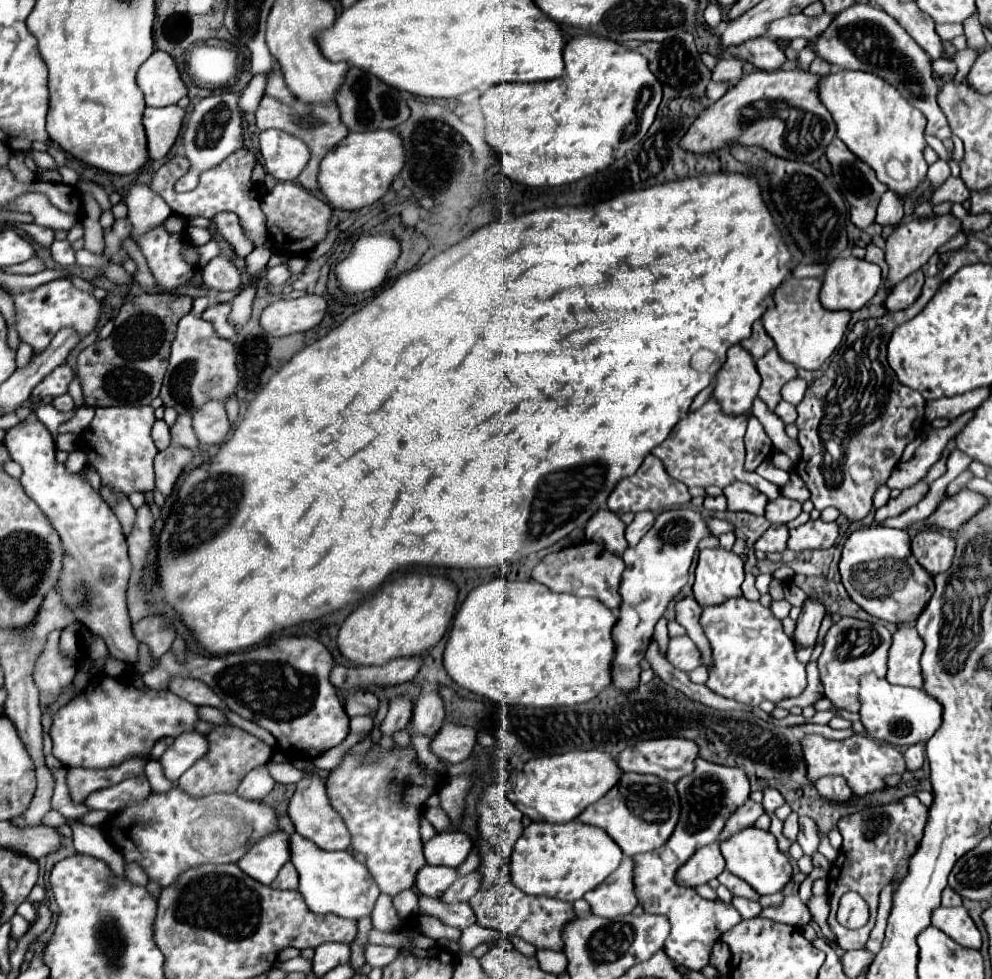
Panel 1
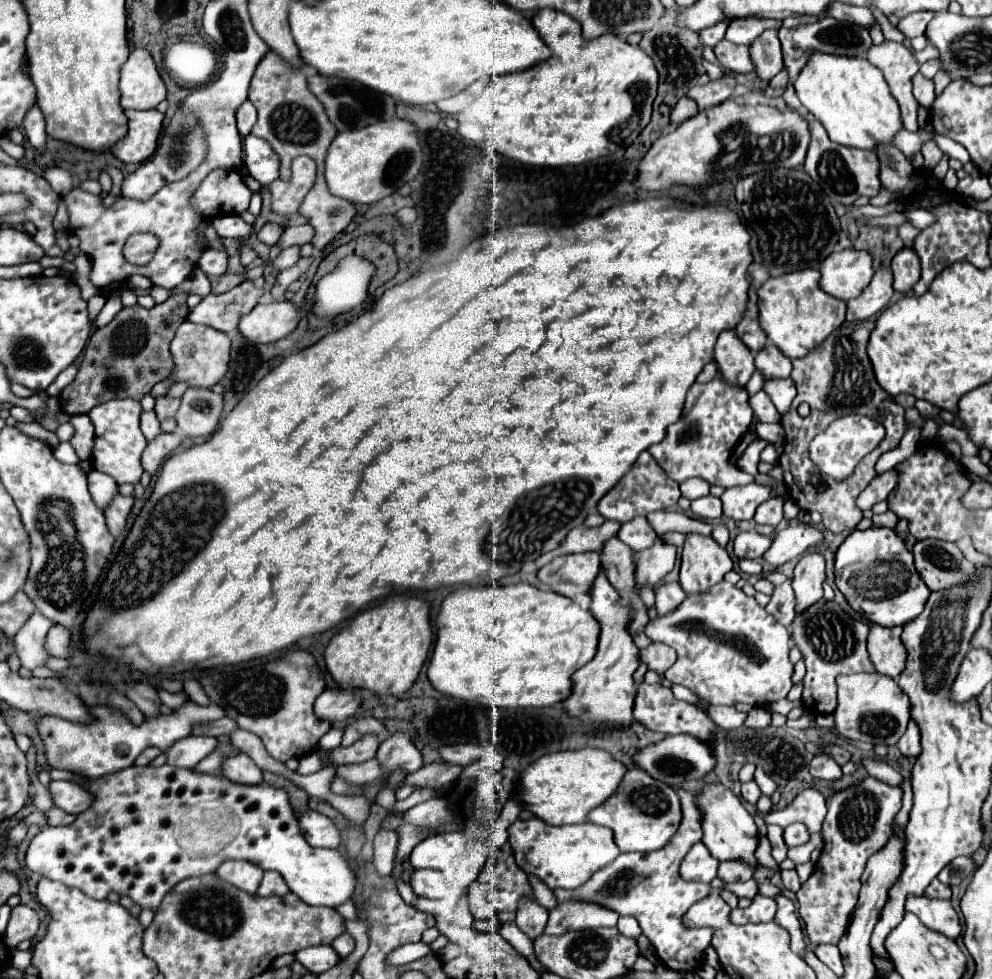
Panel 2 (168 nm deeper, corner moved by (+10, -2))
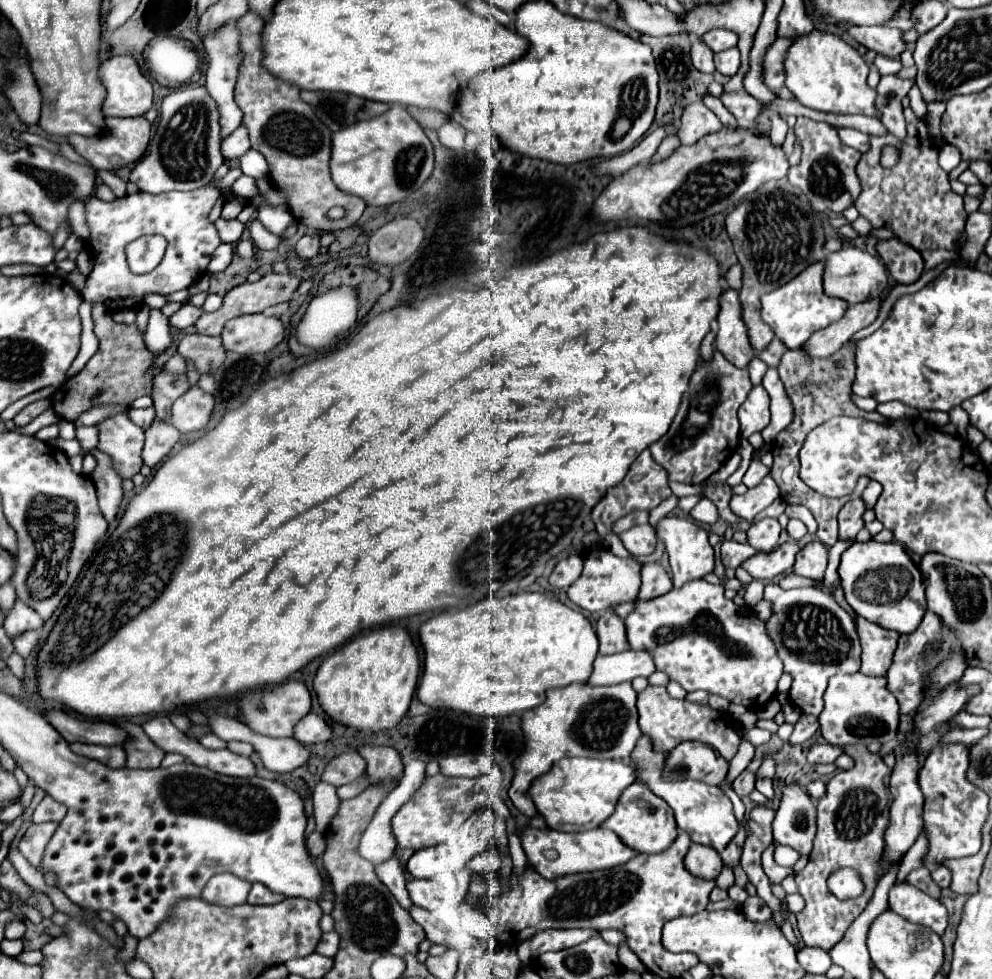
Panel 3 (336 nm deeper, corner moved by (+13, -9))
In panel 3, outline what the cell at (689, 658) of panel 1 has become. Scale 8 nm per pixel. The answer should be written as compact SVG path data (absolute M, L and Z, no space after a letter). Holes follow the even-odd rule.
M628 650L612 656L598 656L594 660L592 676L588 684L620 684L638 676L648 678L656 672L652 656L644 650Z

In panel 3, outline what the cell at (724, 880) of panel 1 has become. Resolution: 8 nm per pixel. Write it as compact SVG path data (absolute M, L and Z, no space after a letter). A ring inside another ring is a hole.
M740 828L740 832L734 836L732 844L728 844L728 848L720 854L720 856L722 856L724 866L734 868L734 866L738 866L738 864L740 864L740 856L742 856L742 846L744 846L744 840L746 840L746 834L744 834L744 830Z

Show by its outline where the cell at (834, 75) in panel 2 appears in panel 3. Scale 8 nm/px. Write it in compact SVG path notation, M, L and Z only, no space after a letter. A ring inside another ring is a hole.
M816 28L808 36L794 40L786 58L786 88L794 98L818 112L830 114L864 114L880 120L880 110L876 108L876 90L866 84L868 66L862 56L848 46L842 38L828 30Z

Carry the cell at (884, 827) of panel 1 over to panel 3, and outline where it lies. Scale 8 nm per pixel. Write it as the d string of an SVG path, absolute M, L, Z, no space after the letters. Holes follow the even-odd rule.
M850 744L844 748L844 752L856 760L856 766L852 770L834 774L826 784L826 794L818 802L818 830L814 848L810 852L806 868L796 874L798 894L806 900L804 910L796 914L798 930L806 946L818 946L824 950L832 950L842 940L848 926L872 898L874 886L880 878L876 860L880 860L880 852L884 848L884 824L888 824L888 808L892 804L892 794L888 788L892 770L884 764L884 760L878 754L870 754L862 744ZM840 868L854 868L860 874L864 884L862 896L838 900L828 890L828 876Z

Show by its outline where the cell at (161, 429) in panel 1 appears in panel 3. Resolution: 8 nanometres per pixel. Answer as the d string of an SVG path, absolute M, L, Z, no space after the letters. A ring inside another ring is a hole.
M130 408L130 420L132 420L136 426L140 426L142 430L146 430L146 428L150 428L150 426L154 424L156 412L154 412L154 408L144 408L144 410L134 410L134 408Z

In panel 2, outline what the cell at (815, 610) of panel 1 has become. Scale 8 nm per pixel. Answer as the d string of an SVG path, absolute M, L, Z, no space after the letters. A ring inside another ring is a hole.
M805 553L795 565L793 589L797 595L797 611L805 611L823 597L825 557L819 553Z

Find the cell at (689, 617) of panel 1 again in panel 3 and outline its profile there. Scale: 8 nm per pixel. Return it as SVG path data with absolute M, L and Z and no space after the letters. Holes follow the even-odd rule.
M654 562L642 566L642 588L638 600L652 600L656 596L664 596L672 590L672 580L666 570Z

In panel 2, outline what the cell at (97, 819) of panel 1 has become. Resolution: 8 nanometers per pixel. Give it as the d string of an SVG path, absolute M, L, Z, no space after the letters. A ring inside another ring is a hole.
M53 807L53 809L45 811L43 815L45 815L45 819L47 819L47 825L49 825L49 827L59 827L59 825L69 825L69 823L73 823L73 821L75 821L75 815L67 813L67 811L59 809L59 807Z

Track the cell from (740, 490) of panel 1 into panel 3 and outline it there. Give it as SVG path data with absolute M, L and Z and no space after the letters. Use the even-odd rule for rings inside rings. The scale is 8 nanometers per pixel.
M768 474L768 476L764 476L764 480L758 486L750 488L746 494L742 494L742 496L734 494L730 498L730 508L732 508L732 512L738 518L742 518L742 520L746 520L746 522L752 524L754 516L758 512L762 512L766 506L770 506L778 496L780 496L778 486L772 480L772 476Z

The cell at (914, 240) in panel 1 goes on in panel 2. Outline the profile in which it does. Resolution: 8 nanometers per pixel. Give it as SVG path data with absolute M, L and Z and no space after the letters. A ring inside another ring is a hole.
M877 269L873 281L863 289L863 293L851 301L847 301L845 323L863 321L879 311L883 311L893 297L893 273L891 269Z

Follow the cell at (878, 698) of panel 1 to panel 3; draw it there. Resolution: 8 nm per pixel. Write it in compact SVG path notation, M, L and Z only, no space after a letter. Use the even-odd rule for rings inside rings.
M862 672L856 674L842 674L842 676L834 676L828 682L828 688L824 692L824 710L818 716L820 720L820 730L822 736L836 746L846 746L846 744L870 744L870 738L876 738L880 744L888 744L896 738L898 734L898 722L900 722L900 714L898 714L898 700L896 696L892 696L888 692L886 686L886 678L878 678L878 676L864 676Z

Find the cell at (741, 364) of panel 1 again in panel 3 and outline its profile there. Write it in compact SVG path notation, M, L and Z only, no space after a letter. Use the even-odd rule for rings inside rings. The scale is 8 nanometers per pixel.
M726 290L720 300L720 314L718 314L720 330L716 334L716 350L736 368L746 368L748 360L754 358L752 346L748 344L746 328L740 316L740 302L736 290Z

